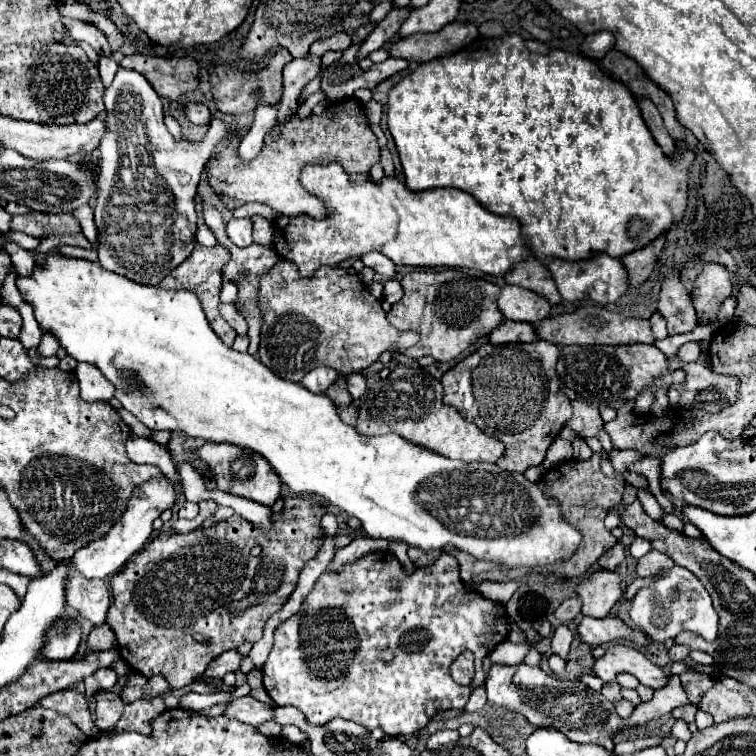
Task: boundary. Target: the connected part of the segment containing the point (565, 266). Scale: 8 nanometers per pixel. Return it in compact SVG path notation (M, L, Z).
M598 254L592 260L582 260L582 262L568 262L568 260L554 258L548 262L548 268L554 276L554 282L558 286L560 296L568 302L592 296L594 302L606 306L606 304L616 302L628 290L626 268L622 266L622 262L618 258L610 258L608 254Z

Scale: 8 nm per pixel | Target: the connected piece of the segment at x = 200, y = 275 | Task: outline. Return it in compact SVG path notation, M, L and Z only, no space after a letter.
M196 244L192 254L186 258L186 262L182 262L170 276L166 276L162 282L160 282L160 288L166 288L166 290L190 290L198 296L200 304L202 304L202 310L210 322L210 328L216 332L216 336L226 344L226 346L232 346L234 338L236 338L236 332L230 324L226 324L226 320L222 320L220 312L218 312L218 296L220 296L220 288L222 288L222 266L228 262L230 254L226 252L226 248L222 246L214 246L214 248L206 248L206 246L200 246Z

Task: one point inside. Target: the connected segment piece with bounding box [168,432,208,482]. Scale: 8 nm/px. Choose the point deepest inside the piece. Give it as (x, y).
(182, 448)

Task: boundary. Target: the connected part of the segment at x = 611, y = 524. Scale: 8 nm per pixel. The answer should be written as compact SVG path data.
M621 501L620 504L609 510L606 518L604 519L604 524L608 530L612 530L615 527L619 526L620 512L626 507L626 503Z

